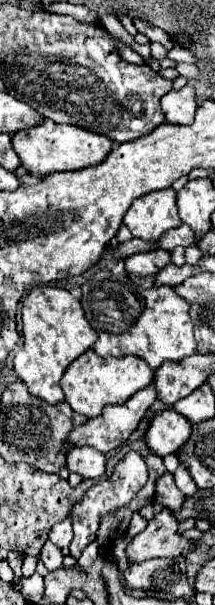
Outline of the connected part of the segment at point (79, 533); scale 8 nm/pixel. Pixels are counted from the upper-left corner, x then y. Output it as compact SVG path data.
M130 450L114 468L112 476L104 478L102 482L94 484L86 494L84 498L72 508L70 516L72 516L72 528L74 528L74 540L70 542L70 554L74 558L80 558L80 552L96 540L96 532L98 532L98 524L100 524L100 518L110 514L110 512L116 512L118 508L122 508L124 504L128 504L132 500L132 496L146 484L148 480L148 466L144 464L144 458Z

